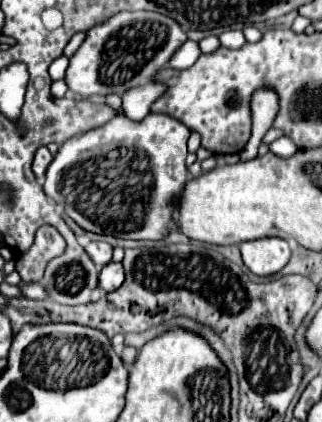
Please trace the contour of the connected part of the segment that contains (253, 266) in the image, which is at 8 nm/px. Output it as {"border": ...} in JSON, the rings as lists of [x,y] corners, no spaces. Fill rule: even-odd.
{"border":[[[277,237],[245,241],[239,245],[239,251],[241,251],[245,267],[253,275],[259,275],[259,277],[275,275],[277,271],[281,271],[287,265],[287,261],[291,257],[289,243],[285,239],[277,239]]]}

